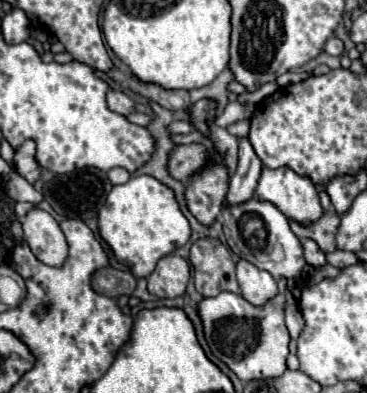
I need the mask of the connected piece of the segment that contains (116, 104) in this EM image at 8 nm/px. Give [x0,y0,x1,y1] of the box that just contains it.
[106,90,134,114]

